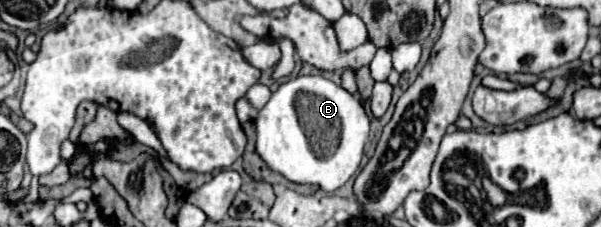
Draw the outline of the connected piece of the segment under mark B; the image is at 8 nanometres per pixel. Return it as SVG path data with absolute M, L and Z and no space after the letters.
M298 75L284 81L256 117L256 151L272 171L294 183L312 183L332 193L360 167L370 119L360 99L324 75Z

